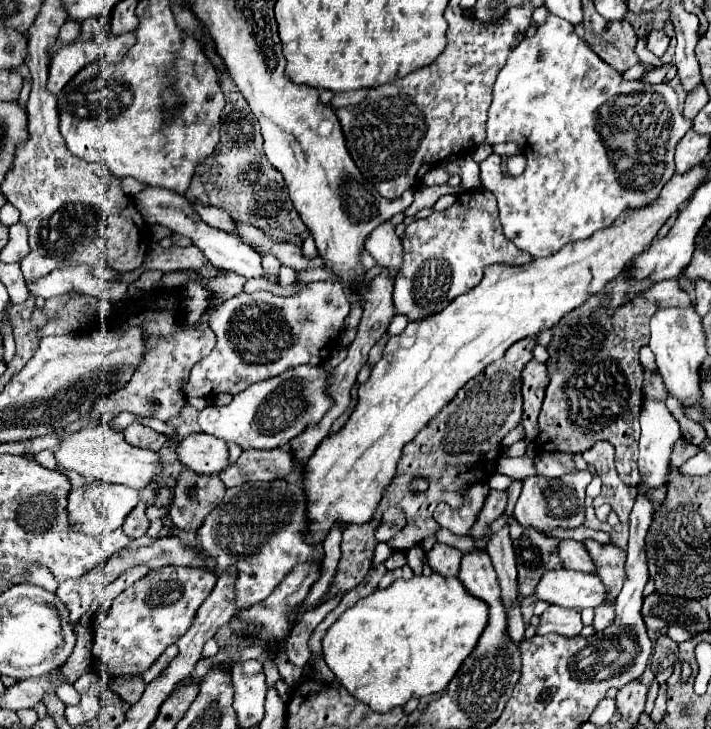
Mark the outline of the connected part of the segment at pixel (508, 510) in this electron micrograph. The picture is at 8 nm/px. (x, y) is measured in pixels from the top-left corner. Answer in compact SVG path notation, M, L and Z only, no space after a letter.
M513 482L509 488L507 488L508 501L504 513L510 520L514 520L513 511L519 498L519 492L521 492L521 482Z

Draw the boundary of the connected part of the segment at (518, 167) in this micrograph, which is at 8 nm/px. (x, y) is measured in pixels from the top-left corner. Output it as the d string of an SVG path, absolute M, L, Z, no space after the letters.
M515 154L507 158L507 174L511 176L519 176L525 170L525 156L523 154Z

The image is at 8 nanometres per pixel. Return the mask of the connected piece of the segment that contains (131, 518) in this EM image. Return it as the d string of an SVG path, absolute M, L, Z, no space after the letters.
M137 504L131 512L129 512L129 516L125 518L125 522L123 522L123 532L129 536L129 538L141 538L145 532L147 532L147 528L149 528L149 520L145 518L145 504Z

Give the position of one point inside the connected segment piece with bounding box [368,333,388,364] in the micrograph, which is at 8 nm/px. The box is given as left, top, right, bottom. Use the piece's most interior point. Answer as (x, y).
(376, 352)

